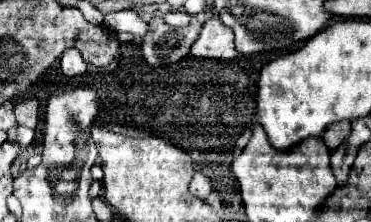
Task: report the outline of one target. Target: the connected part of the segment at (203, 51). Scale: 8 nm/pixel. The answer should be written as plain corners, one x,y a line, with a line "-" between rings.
214,16
204,24
200,38
192,44
190,54
196,58
232,60
232,58
236,58
234,32

